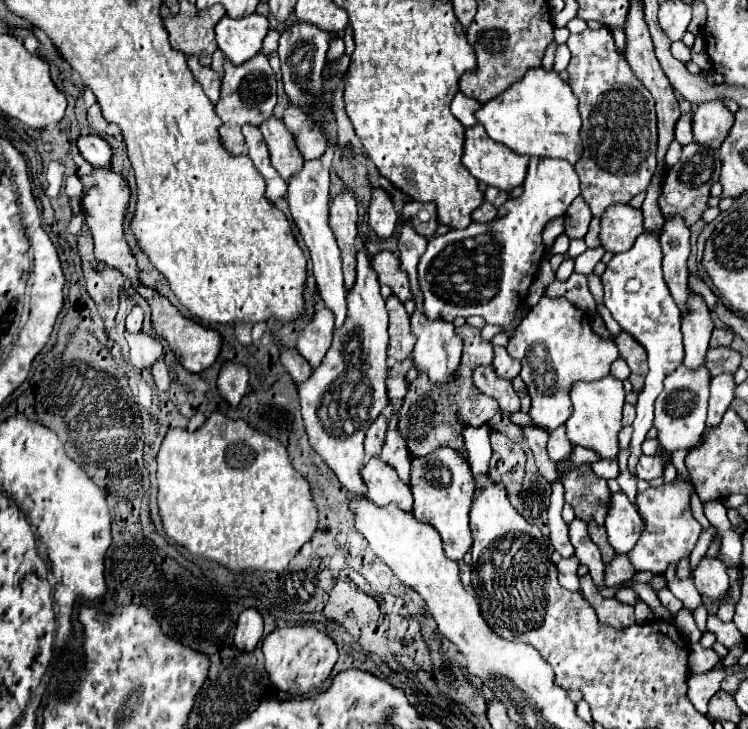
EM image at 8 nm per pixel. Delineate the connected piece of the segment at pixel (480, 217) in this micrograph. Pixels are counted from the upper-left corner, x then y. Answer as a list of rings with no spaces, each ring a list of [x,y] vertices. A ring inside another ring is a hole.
[[[484,202],[484,204],[474,212],[474,220],[476,220],[476,222],[490,222],[490,220],[496,218],[496,214],[498,214],[498,210],[496,210],[492,204]]]

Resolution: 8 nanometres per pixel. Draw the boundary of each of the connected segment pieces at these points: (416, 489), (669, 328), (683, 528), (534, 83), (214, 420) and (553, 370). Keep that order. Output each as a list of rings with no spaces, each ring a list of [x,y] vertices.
[[[440,448],[424,458],[412,460],[412,494],[414,494],[414,514],[422,522],[432,524],[444,542],[444,552],[450,560],[460,562],[472,548],[472,532],[468,524],[468,512],[472,496],[476,492],[474,474],[458,452],[452,448]]]
[[[644,230],[628,252],[616,254],[610,260],[610,264],[606,266],[606,272],[602,274],[604,304],[610,310],[612,318],[620,324],[624,332],[632,334],[648,350],[650,372],[644,382],[644,392],[640,392],[638,396],[636,420],[632,424],[634,432],[630,440],[630,458],[628,458],[628,470],[632,476],[636,476],[636,458],[642,456],[642,442],[646,440],[646,434],[652,428],[654,400],[658,398],[662,390],[662,382],[684,360],[684,346],[682,346],[682,334],[680,334],[680,308],[676,306],[662,278],[660,258],[662,258],[662,250],[660,250],[656,230]]]
[[[676,480],[676,484],[662,484],[660,488],[648,488],[646,492],[638,492],[638,512],[642,514],[646,528],[640,534],[636,546],[628,552],[636,570],[664,574],[668,564],[678,564],[684,556],[692,552],[702,532],[702,526],[694,520],[690,512],[690,492],[692,486],[682,480]]]
[[[544,68],[528,70],[520,82],[510,86],[494,100],[486,102],[476,112],[476,118],[492,140],[508,146],[516,154],[564,158],[570,164],[580,160],[582,122],[578,112],[578,98],[572,88],[558,76],[558,72],[548,72]]]
[[[214,412],[194,432],[188,432],[186,428],[168,428],[166,438],[162,440],[162,446],[158,452],[158,506],[160,506],[160,516],[164,522],[164,532],[170,538],[174,538],[178,544],[186,546],[192,554],[200,554],[208,560],[220,562],[226,568],[230,568],[232,572],[250,570],[250,568],[252,570],[274,570],[274,572],[284,570],[288,566],[288,562],[298,554],[298,550],[312,538],[312,534],[316,532],[316,524],[318,524],[318,510],[316,510],[316,504],[312,502],[308,480],[304,480],[300,476],[300,472],[294,470],[284,446],[280,446],[280,442],[268,438],[268,434],[262,434],[256,428],[252,428],[246,420],[232,420],[220,412]]]
[[[548,298],[532,306],[532,310],[522,318],[516,334],[510,338],[508,354],[522,362],[520,378],[524,380],[530,398],[530,418],[548,430],[558,428],[572,414],[570,388],[574,382],[600,380],[610,374],[612,362],[618,358],[616,344],[608,338],[600,338],[592,332],[588,316],[574,306],[568,298]]]

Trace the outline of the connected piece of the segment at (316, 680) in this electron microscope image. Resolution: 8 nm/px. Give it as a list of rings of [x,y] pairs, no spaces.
[[[284,626],[284,628],[276,628],[274,632],[270,632],[264,642],[262,642],[262,652],[266,658],[266,672],[270,674],[270,680],[274,682],[274,686],[282,692],[290,692],[290,694],[308,694],[312,688],[318,688],[332,672],[336,660],[338,660],[338,648],[334,644],[334,640],[320,632],[314,626]]]

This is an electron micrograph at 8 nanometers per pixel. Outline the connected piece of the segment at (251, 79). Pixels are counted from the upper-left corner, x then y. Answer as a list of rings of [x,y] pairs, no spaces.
[[[260,52],[252,56],[248,62],[234,66],[228,58],[224,60],[224,78],[222,78],[222,96],[216,104],[216,114],[222,120],[220,136],[224,138],[224,144],[228,152],[242,154],[244,152],[244,136],[240,128],[244,124],[260,126],[266,118],[272,116],[272,110],[276,106],[276,74],[268,64],[268,58]]]

